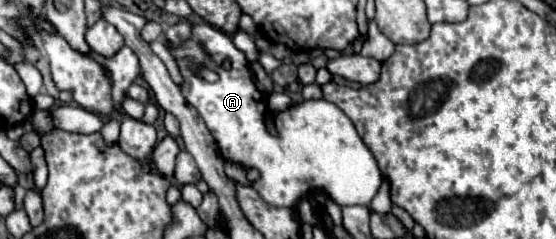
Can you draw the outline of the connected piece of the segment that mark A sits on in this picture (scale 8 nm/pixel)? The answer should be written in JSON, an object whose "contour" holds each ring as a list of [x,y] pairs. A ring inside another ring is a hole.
{"contour":[[[208,23],[194,25],[206,37],[192,35],[178,49],[170,49],[180,67],[184,83],[180,85],[186,101],[200,113],[210,129],[220,155],[226,161],[246,169],[256,169],[260,177],[252,181],[258,195],[274,207],[294,207],[310,189],[322,189],[340,205],[366,205],[374,199],[382,185],[382,173],[374,155],[358,137],[352,121],[324,99],[302,101],[278,113],[278,135],[272,137],[264,121],[264,95],[256,89],[248,57],[236,49],[228,33],[216,33]],[[202,27],[206,29],[202,31]],[[204,43],[204,49],[198,45]],[[198,69],[214,69],[220,79],[216,83],[202,81]]]}

